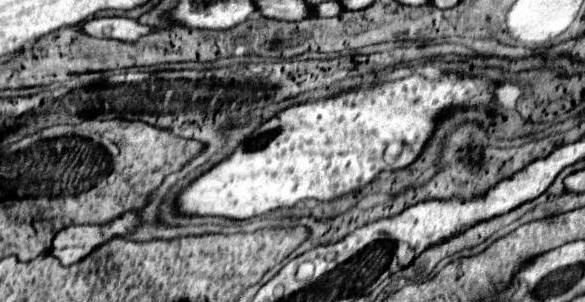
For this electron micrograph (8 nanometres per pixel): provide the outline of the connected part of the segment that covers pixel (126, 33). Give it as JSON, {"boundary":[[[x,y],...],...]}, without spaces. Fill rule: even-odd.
{"boundary":[[[92,18],[84,24],[84,32],[94,38],[114,38],[122,42],[136,42],[142,36],[154,32],[154,26],[140,24],[130,18]]]}

